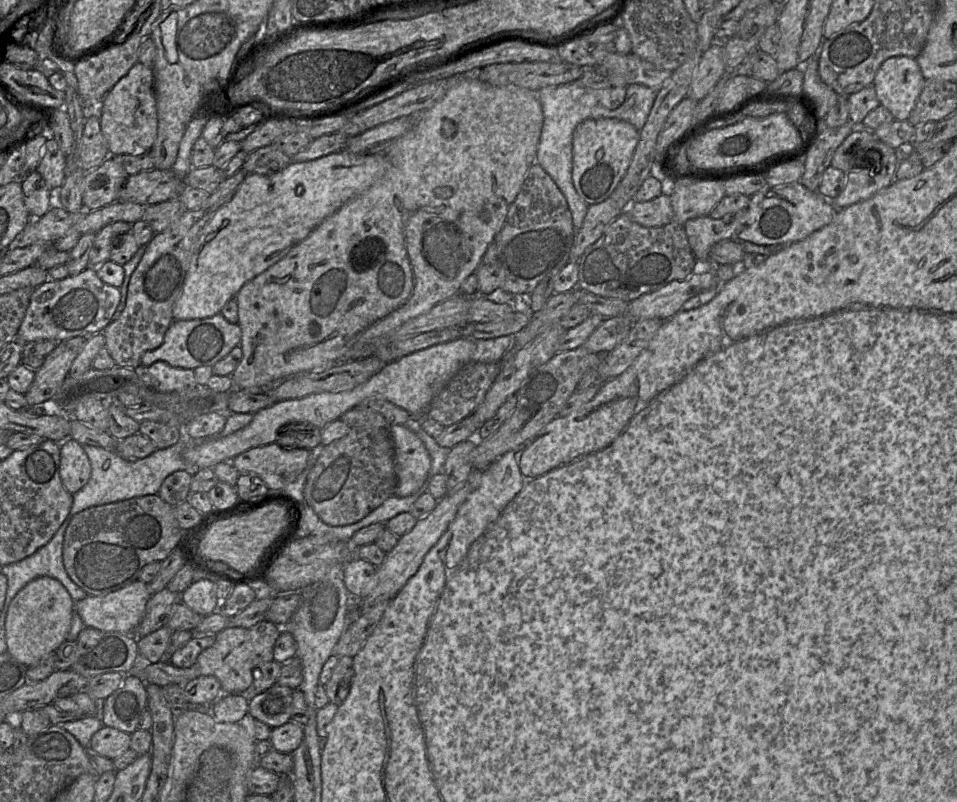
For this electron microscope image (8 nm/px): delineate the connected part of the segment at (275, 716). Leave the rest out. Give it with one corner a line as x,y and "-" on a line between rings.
274,684
264,692
250,694
248,718
264,722
271,728
288,723
292,714
293,690

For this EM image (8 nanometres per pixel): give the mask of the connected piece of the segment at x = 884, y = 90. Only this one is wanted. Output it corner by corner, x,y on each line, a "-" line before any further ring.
893,56
886,59
878,68
872,86
882,106
890,111
895,120
905,121
909,118
922,91
925,79
916,58

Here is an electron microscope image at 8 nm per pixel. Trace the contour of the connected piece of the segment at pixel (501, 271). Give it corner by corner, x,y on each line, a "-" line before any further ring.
533,164
520,192
508,208
504,225
491,242
495,244
500,288
508,294
531,294
543,279
554,277
571,261
575,235
572,215
564,195
541,165

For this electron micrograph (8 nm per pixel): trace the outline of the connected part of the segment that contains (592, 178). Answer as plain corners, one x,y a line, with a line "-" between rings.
611,118
587,119
577,125
572,139
572,180
587,205
607,200
625,176
640,132
630,123

